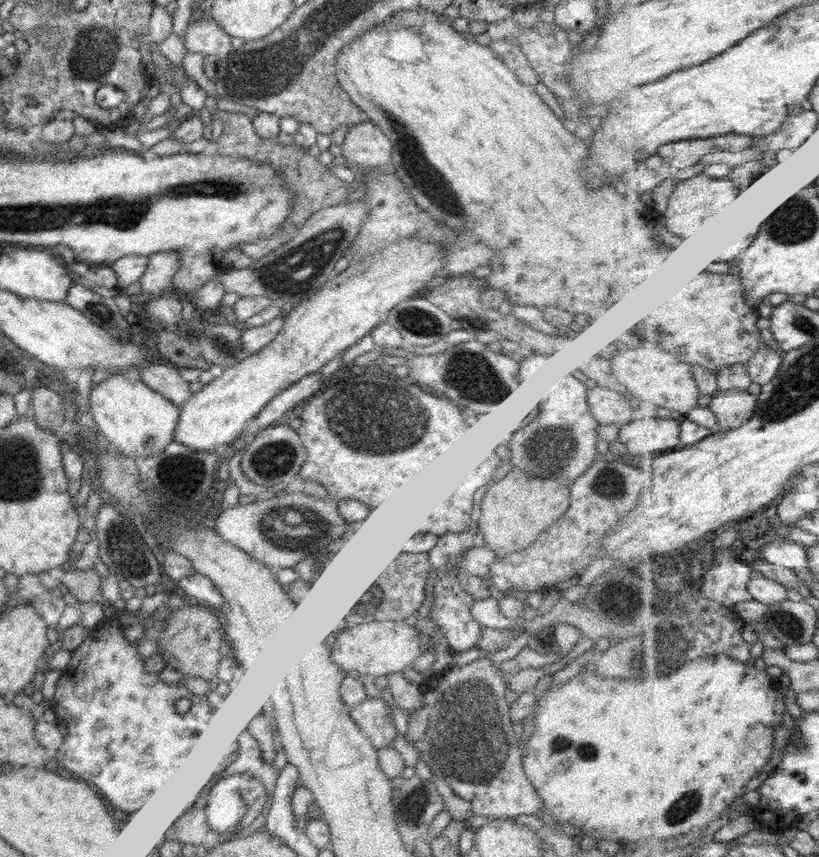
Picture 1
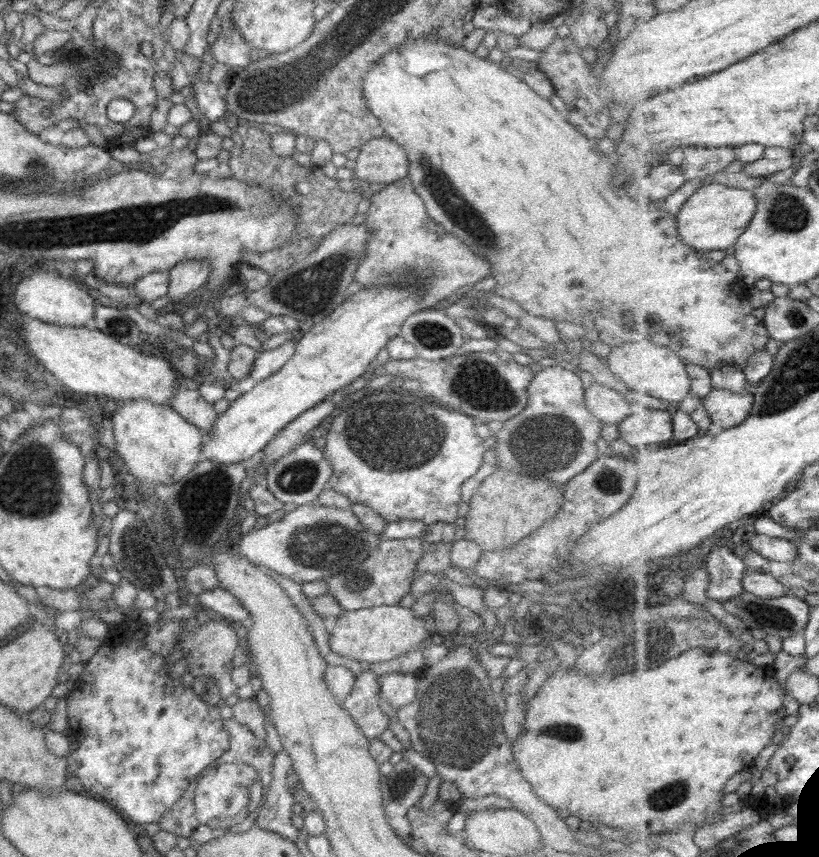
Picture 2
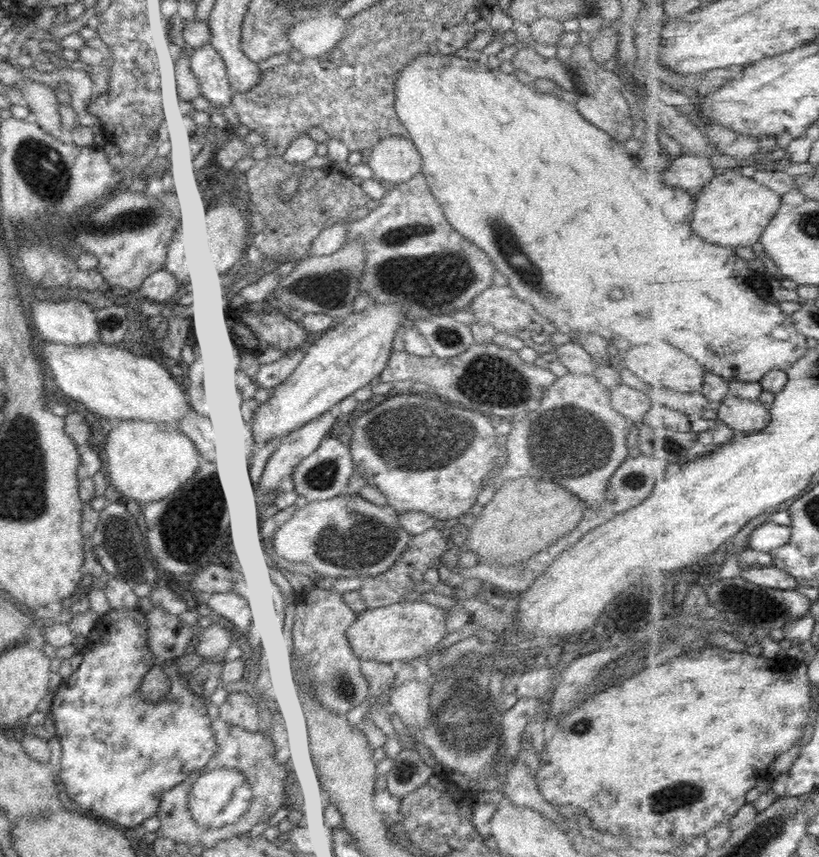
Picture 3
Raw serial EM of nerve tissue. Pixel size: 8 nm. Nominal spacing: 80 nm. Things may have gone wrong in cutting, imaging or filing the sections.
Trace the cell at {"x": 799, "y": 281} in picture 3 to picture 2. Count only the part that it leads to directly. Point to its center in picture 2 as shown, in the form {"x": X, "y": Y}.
{"x": 789, "y": 242}

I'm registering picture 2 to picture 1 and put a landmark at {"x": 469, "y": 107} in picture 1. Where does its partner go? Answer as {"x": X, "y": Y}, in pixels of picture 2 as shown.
{"x": 482, "y": 119}

